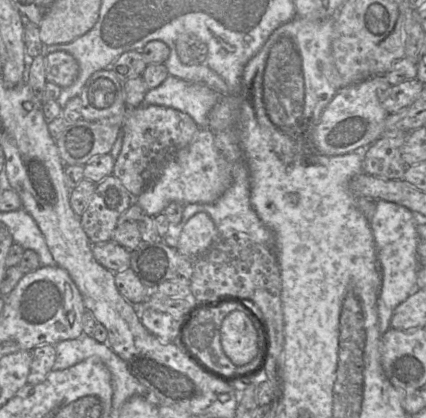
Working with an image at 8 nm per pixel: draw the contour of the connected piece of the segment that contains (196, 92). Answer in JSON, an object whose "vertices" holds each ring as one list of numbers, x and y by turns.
{"vertices":[[169,75,157,88,148,90,140,106,173,108,189,115,200,128,208,128,209,112,223,95,206,86]]}

